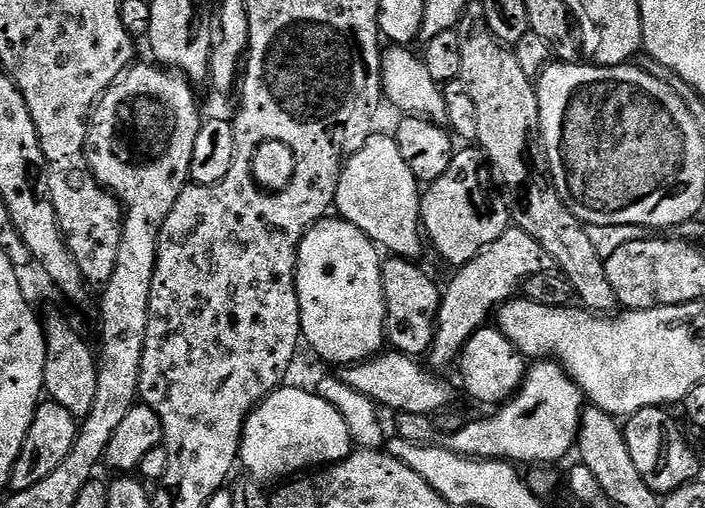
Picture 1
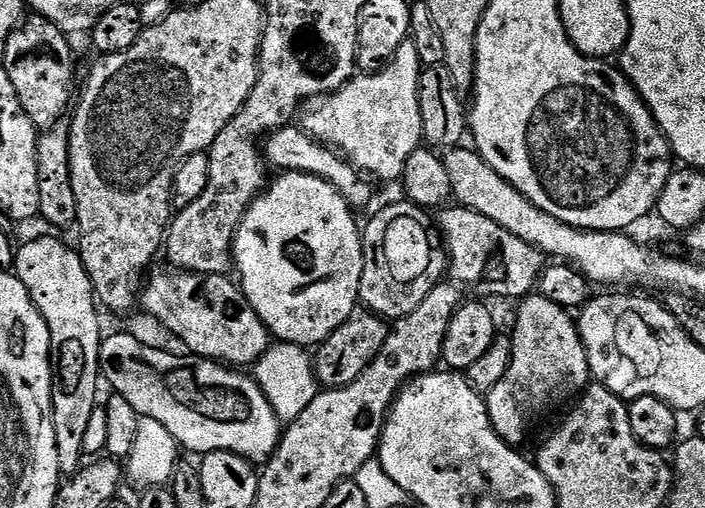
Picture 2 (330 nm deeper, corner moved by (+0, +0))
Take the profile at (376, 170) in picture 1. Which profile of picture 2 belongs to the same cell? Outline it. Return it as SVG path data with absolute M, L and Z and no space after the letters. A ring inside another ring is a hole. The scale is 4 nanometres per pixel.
M303 127L277 128L267 137L267 140L268 145L263 145L262 152L267 163L273 169L280 168L276 170L281 173L305 172L311 176L322 178L327 184L333 184L344 195L344 199L353 209L359 210L359 208L364 208L371 202L372 188L367 184L369 181L335 148L327 144L321 144L310 133L304 131Z

